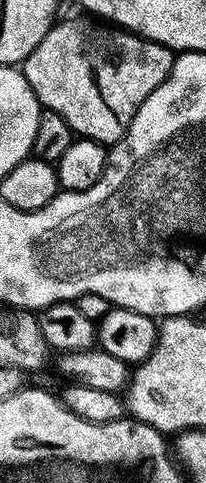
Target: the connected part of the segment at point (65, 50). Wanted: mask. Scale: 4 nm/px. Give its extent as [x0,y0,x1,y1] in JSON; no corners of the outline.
[21,19,175,147]

